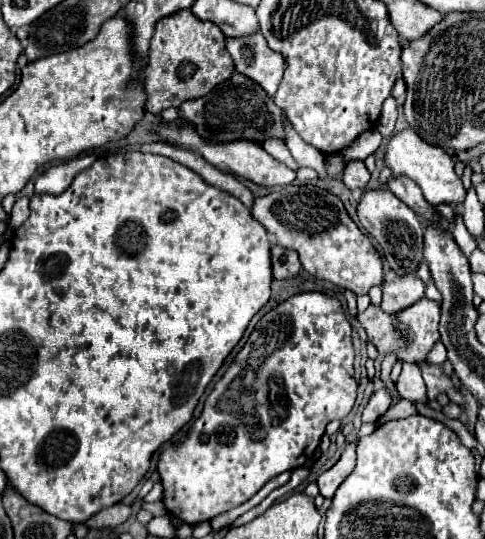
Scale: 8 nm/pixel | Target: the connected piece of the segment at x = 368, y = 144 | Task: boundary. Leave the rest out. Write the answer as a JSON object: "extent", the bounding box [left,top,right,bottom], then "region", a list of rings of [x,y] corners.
{"extent":[339,128,381,164],"region":[[[373,128],[373,130],[363,132],[359,138],[355,138],[355,142],[351,146],[347,146],[345,150],[341,150],[339,154],[343,158],[343,164],[347,164],[351,160],[365,160],[379,146],[381,146],[381,134],[379,134],[379,130]]]}

